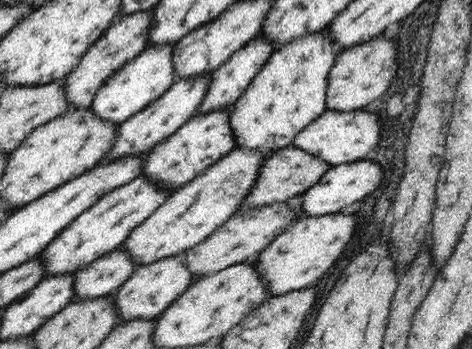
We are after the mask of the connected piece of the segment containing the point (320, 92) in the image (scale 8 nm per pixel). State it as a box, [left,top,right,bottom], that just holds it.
[232,28,342,150]

